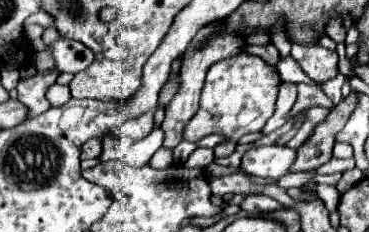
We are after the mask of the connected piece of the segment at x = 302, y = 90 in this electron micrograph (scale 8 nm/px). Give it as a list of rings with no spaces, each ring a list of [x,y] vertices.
[[[297,83],[297,101],[293,105],[291,117],[305,107],[329,107],[331,109],[333,103],[327,99],[325,93],[313,93],[313,87],[309,87],[305,83]]]

